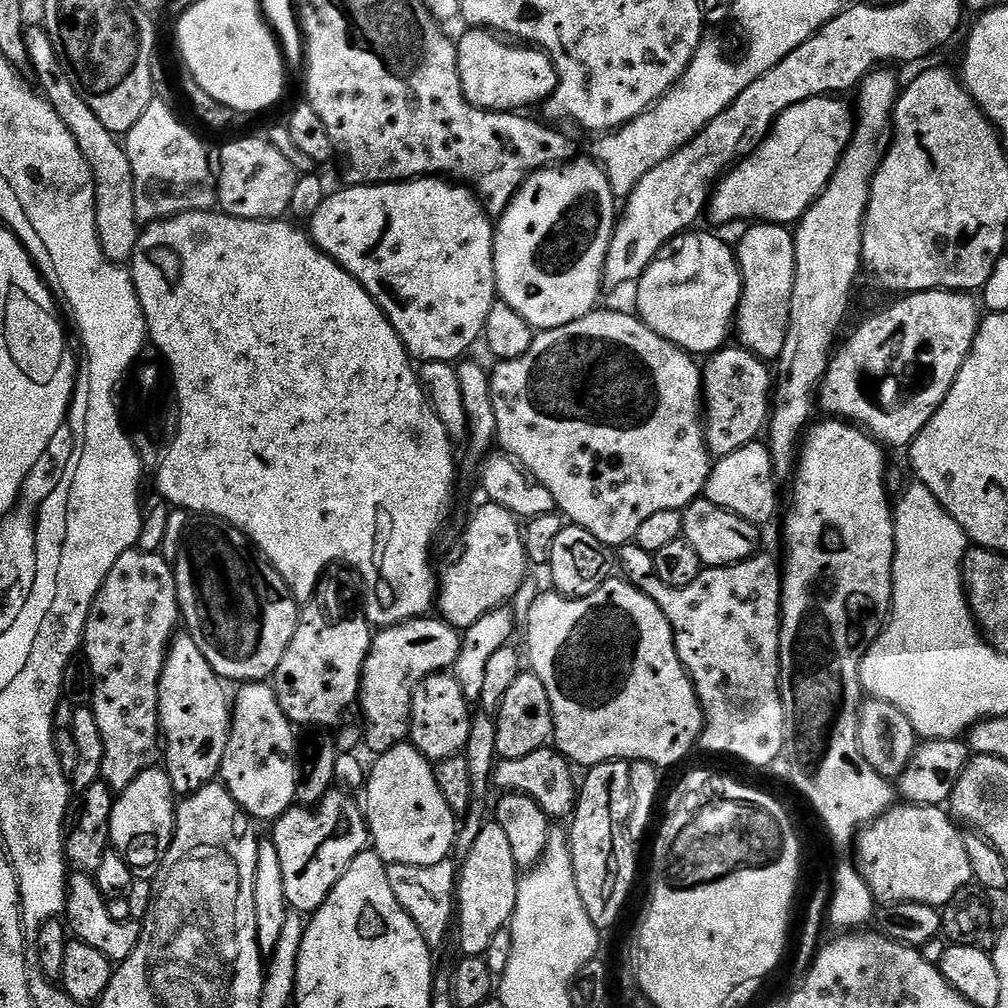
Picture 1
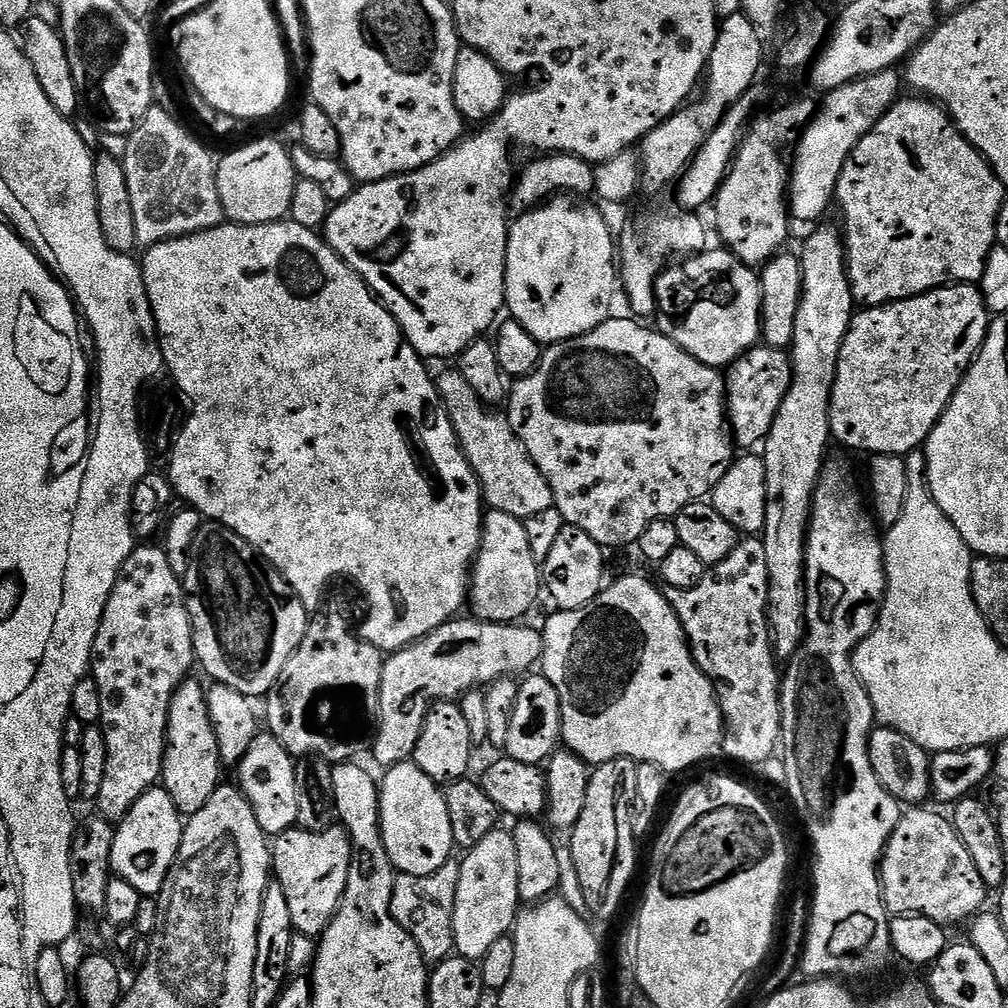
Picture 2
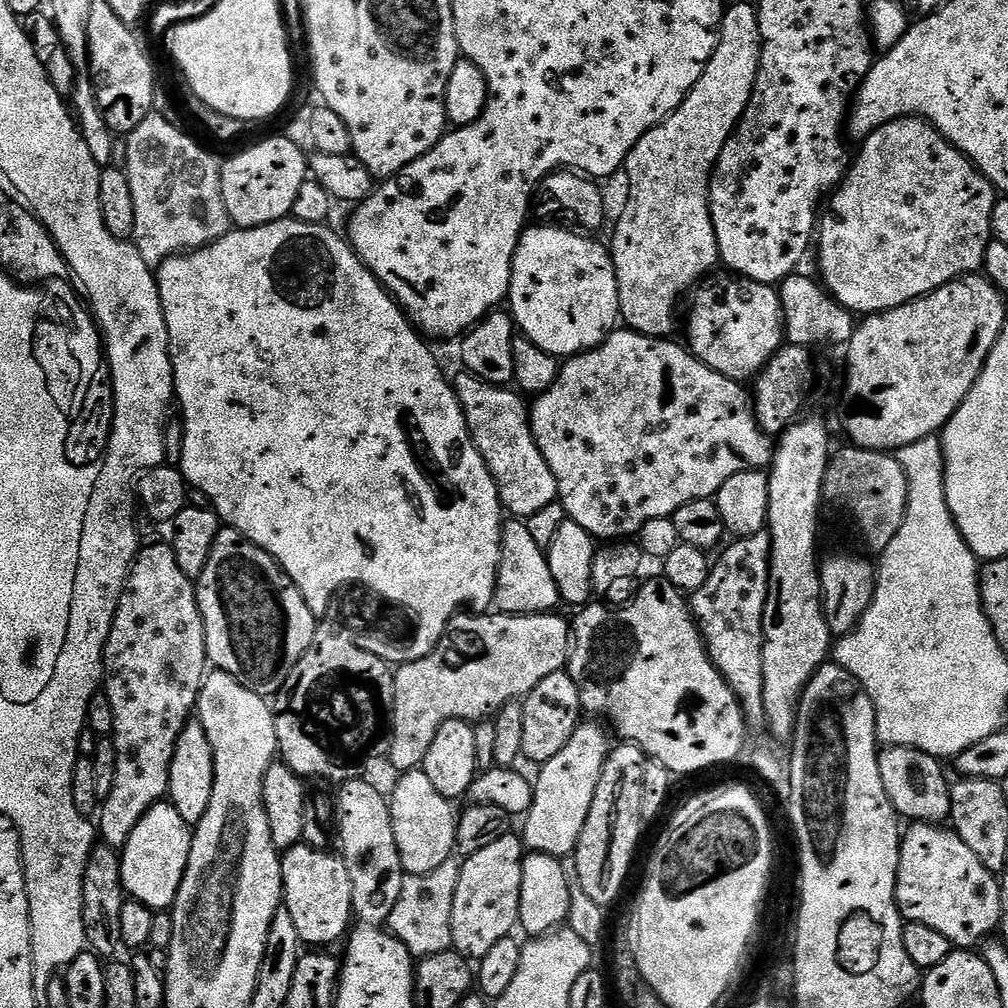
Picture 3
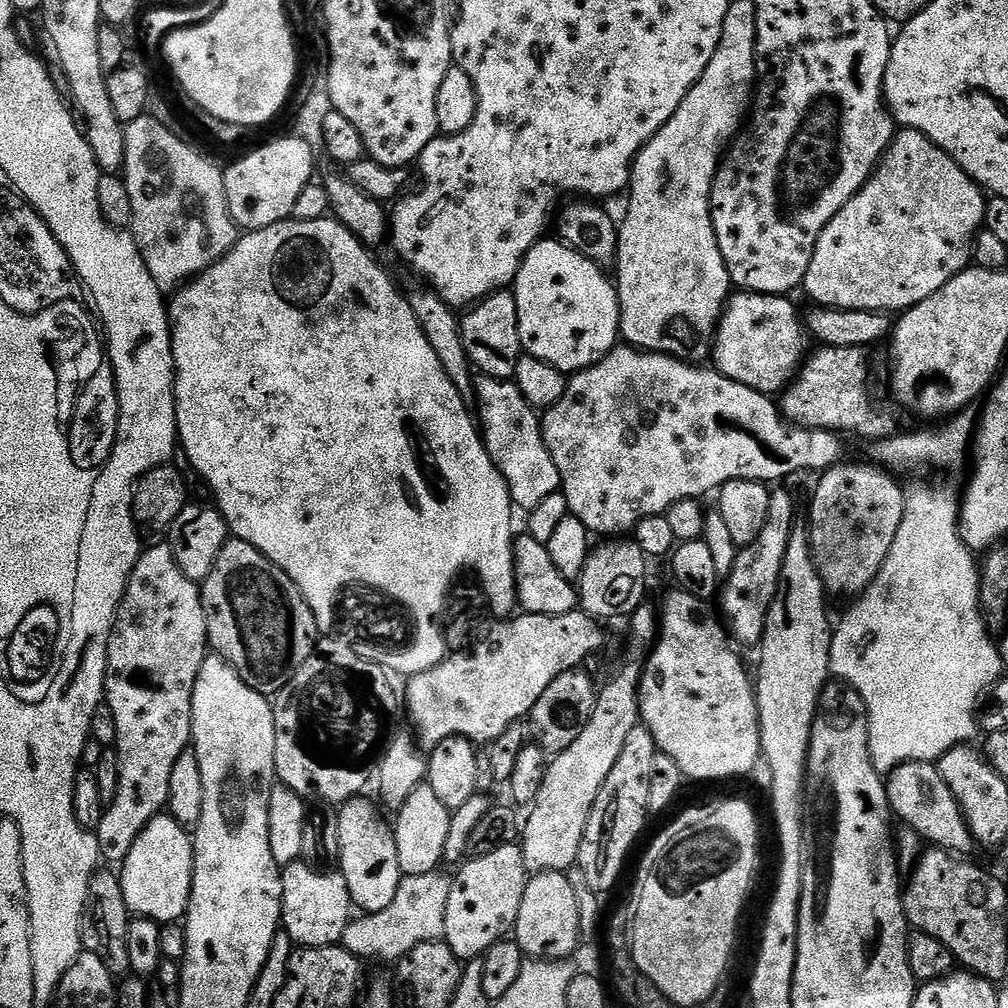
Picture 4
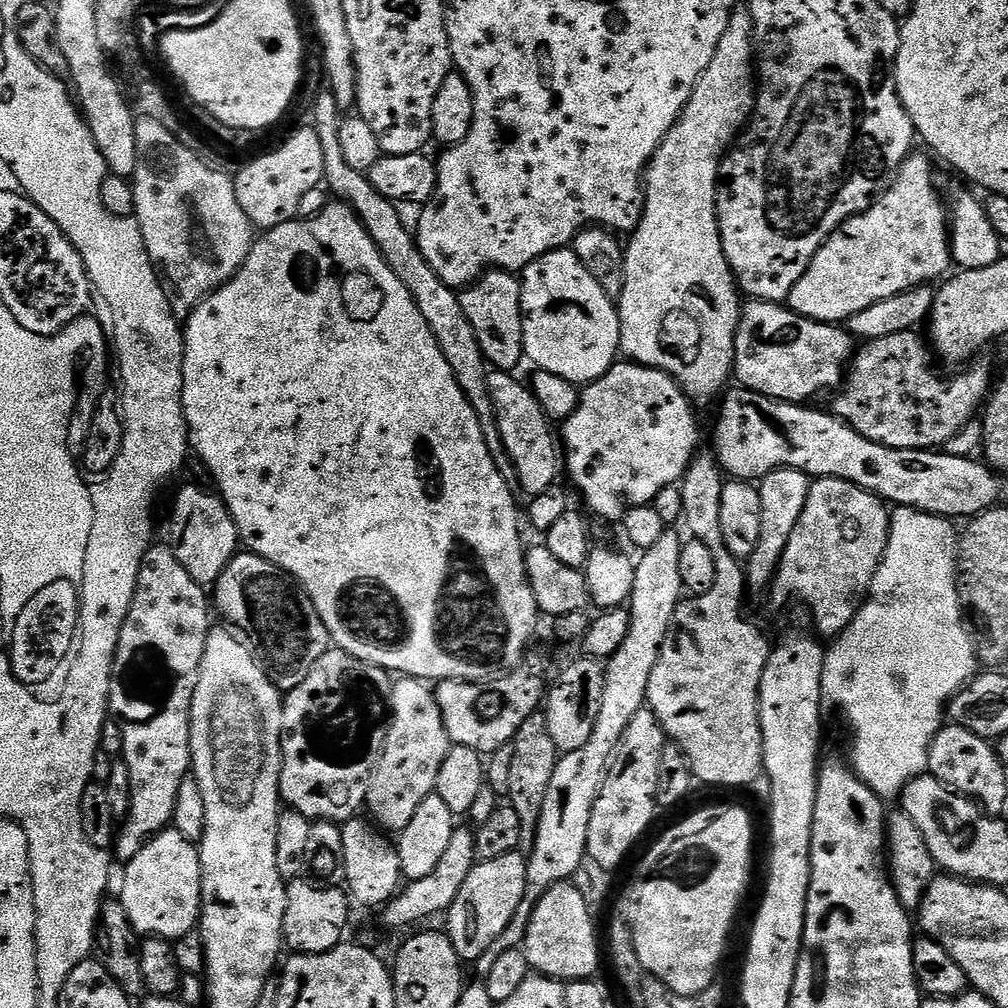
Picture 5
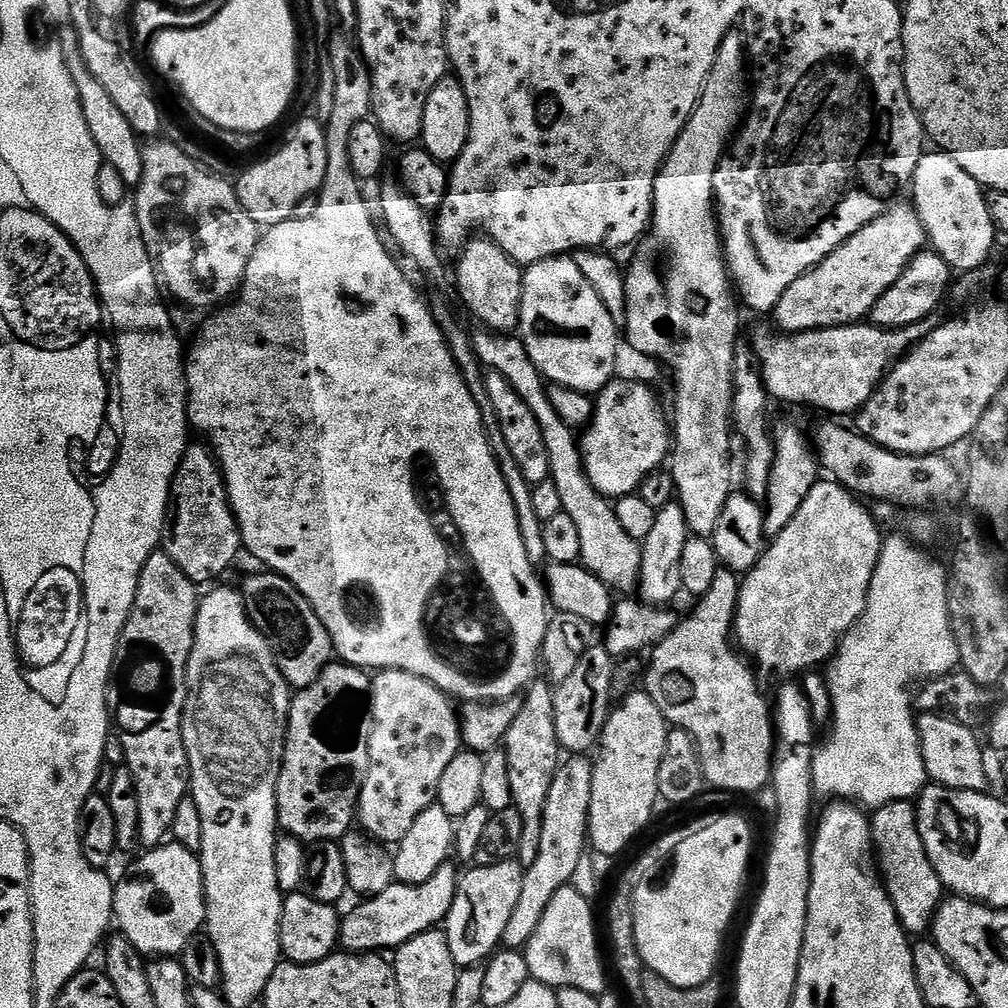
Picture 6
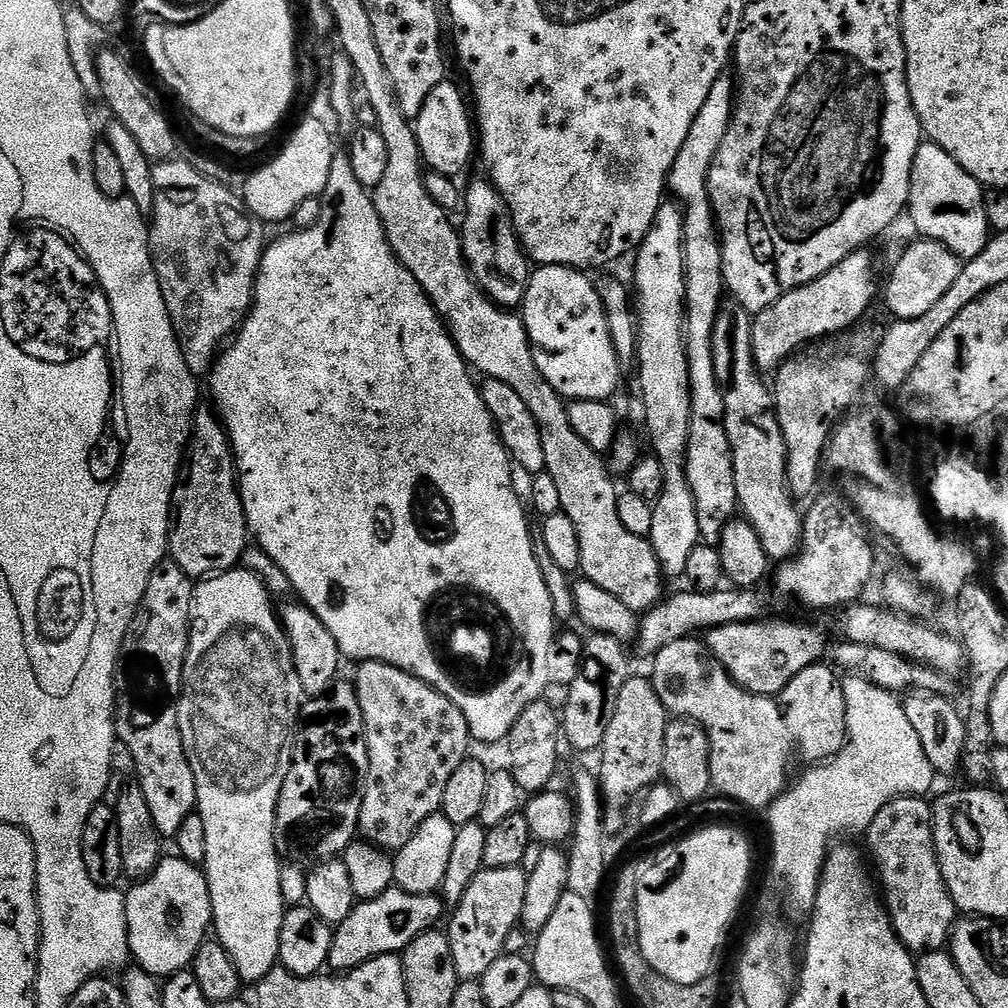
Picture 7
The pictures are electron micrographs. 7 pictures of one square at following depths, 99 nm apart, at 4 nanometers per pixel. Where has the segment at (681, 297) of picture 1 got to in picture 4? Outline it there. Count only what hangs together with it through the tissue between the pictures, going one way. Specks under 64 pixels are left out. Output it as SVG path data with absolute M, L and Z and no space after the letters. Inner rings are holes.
M737 291L728 297L724 305L724 312L720 315L720 325L716 327L714 341L714 367L726 378L734 382L742 382L754 390L765 394L780 394L796 379L800 365L806 359L804 352L804 336L806 337L806 324L796 313L787 295L767 296L761 292Z

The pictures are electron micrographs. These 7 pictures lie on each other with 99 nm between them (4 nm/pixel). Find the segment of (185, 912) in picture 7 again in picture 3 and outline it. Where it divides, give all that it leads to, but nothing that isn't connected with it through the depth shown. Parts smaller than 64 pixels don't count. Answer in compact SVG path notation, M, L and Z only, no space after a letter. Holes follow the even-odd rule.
M161 802L146 810L119 853L125 893L150 909L171 909L190 856L192 834L193 829L182 822L182 814L174 810L171 802Z

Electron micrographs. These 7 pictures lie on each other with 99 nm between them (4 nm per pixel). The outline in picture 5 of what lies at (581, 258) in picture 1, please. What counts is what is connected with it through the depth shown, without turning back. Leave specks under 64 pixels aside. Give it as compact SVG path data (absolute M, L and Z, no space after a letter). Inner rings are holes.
M571 247L548 252L529 264L522 273L520 289L524 355L536 363L539 371L558 374L558 378L583 386L602 378L617 363L620 352L617 305L590 278L590 270Z

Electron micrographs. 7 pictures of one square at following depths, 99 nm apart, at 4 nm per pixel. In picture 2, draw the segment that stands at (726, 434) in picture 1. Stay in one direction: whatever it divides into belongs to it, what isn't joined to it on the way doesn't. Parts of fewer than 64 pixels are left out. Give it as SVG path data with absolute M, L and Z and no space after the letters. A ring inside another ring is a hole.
M757 346L730 365L726 372L726 420L739 447L741 444L744 450L752 450L755 444L763 445L791 381L792 358L783 348Z

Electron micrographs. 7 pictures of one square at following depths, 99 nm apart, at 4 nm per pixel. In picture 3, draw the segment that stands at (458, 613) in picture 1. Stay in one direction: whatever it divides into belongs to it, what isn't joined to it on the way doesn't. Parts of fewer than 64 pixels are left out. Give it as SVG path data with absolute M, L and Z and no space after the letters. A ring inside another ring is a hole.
M505 519L500 530L500 565L496 575L495 607L510 616L535 616L551 613L555 609L552 607L560 603L558 586L554 584L554 574L550 574L545 549L534 542L523 519Z

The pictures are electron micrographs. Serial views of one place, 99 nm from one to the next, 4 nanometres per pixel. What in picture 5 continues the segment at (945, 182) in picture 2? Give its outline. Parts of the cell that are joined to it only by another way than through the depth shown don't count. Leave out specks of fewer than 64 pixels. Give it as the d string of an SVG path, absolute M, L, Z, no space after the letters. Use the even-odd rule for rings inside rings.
M909 154L902 162L892 185L865 212L852 216L840 228L835 228L828 241L816 251L806 274L790 290L786 304L793 312L823 324L839 325L858 310L866 310L886 298L908 292L911 288L931 285L948 267L953 267L950 243L950 216L946 204L940 201L932 164L924 156Z

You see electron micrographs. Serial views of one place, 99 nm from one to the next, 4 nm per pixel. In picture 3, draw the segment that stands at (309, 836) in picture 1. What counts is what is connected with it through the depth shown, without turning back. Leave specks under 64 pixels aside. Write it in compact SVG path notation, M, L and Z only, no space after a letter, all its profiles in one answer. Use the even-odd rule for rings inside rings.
M301 842L287 849L280 862L284 883L282 904L290 910L290 918L294 918L298 938L305 945L312 944L308 946L324 946L320 944L343 941L354 920L350 874L343 859L333 852L309 848Z

